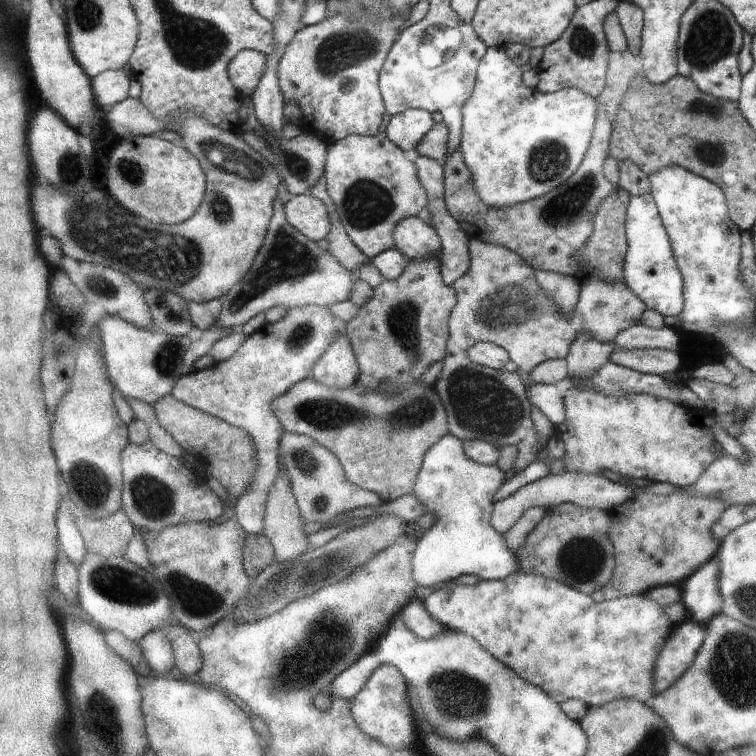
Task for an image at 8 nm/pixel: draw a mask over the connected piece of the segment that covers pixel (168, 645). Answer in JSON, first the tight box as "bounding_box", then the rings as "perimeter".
{"bounding_box":[137,629,175,675],"perimeter":[[[156,629],[146,633],[137,641],[142,649],[148,666],[153,670],[150,675],[164,675],[175,669],[175,654],[172,643],[167,637],[167,631]]]}

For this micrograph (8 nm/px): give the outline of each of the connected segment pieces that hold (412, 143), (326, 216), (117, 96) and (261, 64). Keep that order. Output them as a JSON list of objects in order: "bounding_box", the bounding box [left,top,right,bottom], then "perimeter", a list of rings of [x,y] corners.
[{"bounding_box":[385,109,433,153],"perimeter":[[[412,109],[392,115],[385,132],[406,153],[417,148],[433,123],[428,110]]]},{"bounding_box":[284,194,331,240],"perimeter":[[[310,194],[294,195],[284,206],[287,220],[310,240],[325,240],[331,232],[330,212],[318,197]]]},{"bounding_box":[93,69,131,111],"perimeter":[[[108,69],[95,76],[93,80],[97,104],[107,111],[112,105],[128,98],[131,77],[123,69]]]},{"bounding_box":[229,49,267,98],"perimeter":[[[244,49],[229,64],[229,76],[240,96],[252,98],[265,74],[267,56],[264,53]]]}]

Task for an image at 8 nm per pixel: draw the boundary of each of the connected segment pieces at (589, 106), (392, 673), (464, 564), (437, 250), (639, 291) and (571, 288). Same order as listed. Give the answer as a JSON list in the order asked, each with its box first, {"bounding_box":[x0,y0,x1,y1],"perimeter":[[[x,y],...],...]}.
[{"bounding_box":[459,47,598,208],"perimeter":[[[487,47],[478,68],[473,95],[463,108],[463,134],[459,146],[471,170],[474,190],[489,207],[504,208],[526,202],[560,186],[582,162],[593,137],[598,100],[576,87],[543,93],[522,81],[520,67],[500,47]]]},{"bounding_box":[351,666,417,750],"perimeter":[[[380,666],[362,683],[352,699],[351,711],[359,727],[382,744],[400,750],[417,747],[416,724],[414,724],[412,700],[407,684],[400,680],[394,666]]]},{"bounding_box":[412,432,520,588],"perimeter":[[[448,432],[448,434],[444,435],[442,438],[440,438],[440,440],[438,440],[438,442],[434,443],[426,450],[426,454],[424,454],[422,459],[420,472],[418,472],[416,479],[418,482],[414,485],[413,494],[417,497],[419,503],[426,510],[426,513],[432,512],[432,514],[436,516],[436,522],[420,537],[418,542],[415,544],[412,557],[412,572],[417,586],[424,586],[424,588],[430,588],[430,586],[434,586],[434,588],[438,588],[440,584],[444,584],[444,582],[450,583],[450,580],[456,580],[458,576],[464,576],[464,574],[474,574],[474,576],[479,576],[481,580],[500,580],[506,579],[514,571],[520,570],[520,563],[518,562],[518,558],[516,558],[516,554],[511,551],[504,540],[503,535],[501,535],[499,532],[496,532],[494,526],[490,526],[490,512],[493,511],[492,504],[494,504],[494,496],[496,496],[496,492],[502,488],[502,484],[506,482],[506,474],[502,472],[502,469],[498,468],[498,466],[493,467],[490,465],[481,465],[476,461],[473,461],[464,452],[462,441],[458,437],[455,437]]]},{"bounding_box":[393,215,442,261],"perimeter":[[[422,215],[403,220],[397,225],[393,237],[396,240],[395,248],[408,261],[426,259],[441,254],[442,240],[434,226],[429,224]]]},{"bounding_box":[623,193,685,317],"perimeter":[[[651,193],[630,196],[625,233],[627,253],[623,262],[623,280],[629,290],[634,291],[639,300],[644,300],[646,309],[654,309],[664,317],[680,315],[685,307],[684,276],[675,261],[668,233]]]},{"bounding_box":[535,269,582,311],"perimeter":[[[535,269],[535,276],[543,291],[565,311],[571,311],[579,300],[582,285],[574,276]]]}]

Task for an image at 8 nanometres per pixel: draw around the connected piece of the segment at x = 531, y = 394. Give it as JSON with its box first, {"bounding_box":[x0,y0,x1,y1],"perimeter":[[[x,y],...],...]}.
{"bounding_box":[527,383,566,426],"perimeter":[[[531,383],[527,392],[531,404],[540,410],[554,426],[558,426],[566,418],[562,393],[556,385]]]}

